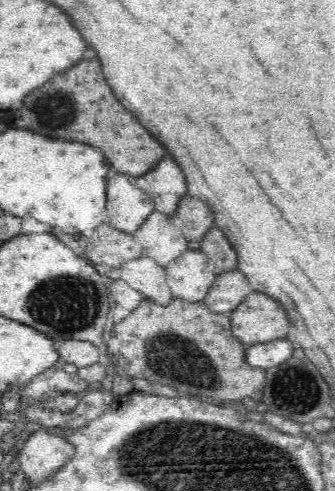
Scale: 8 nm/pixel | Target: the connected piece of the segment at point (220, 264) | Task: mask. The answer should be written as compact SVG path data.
M213 226L200 242L200 249L214 263L216 274L226 273L238 268L238 256L223 231Z

